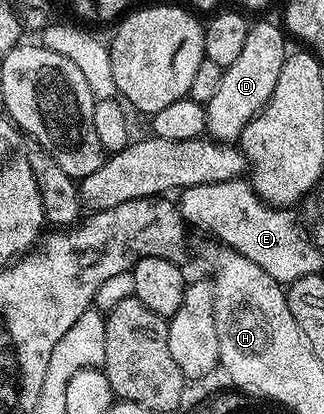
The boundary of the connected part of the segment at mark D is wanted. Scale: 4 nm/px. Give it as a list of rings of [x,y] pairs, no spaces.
[[[268,19],[262,20],[261,23],[253,22],[234,65],[224,68],[220,86],[206,105],[207,134],[217,143],[235,144],[242,129],[261,111],[266,101],[270,101],[274,85],[278,85],[278,73],[282,73],[282,65],[290,54],[290,46],[288,47],[287,41],[284,40],[285,28],[279,22],[276,23],[271,23]]]

